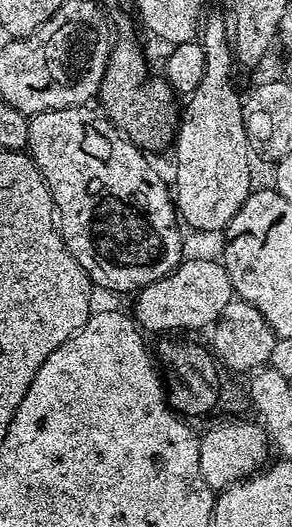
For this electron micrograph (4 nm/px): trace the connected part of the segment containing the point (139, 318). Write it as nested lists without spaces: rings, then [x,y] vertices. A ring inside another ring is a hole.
[[[197,257],[194,261],[182,260],[172,273],[140,290],[136,297],[131,313],[138,326],[156,335],[169,335],[174,331],[189,331],[185,329],[208,330],[219,319],[223,307],[234,300],[235,294],[229,273],[220,260]]]

